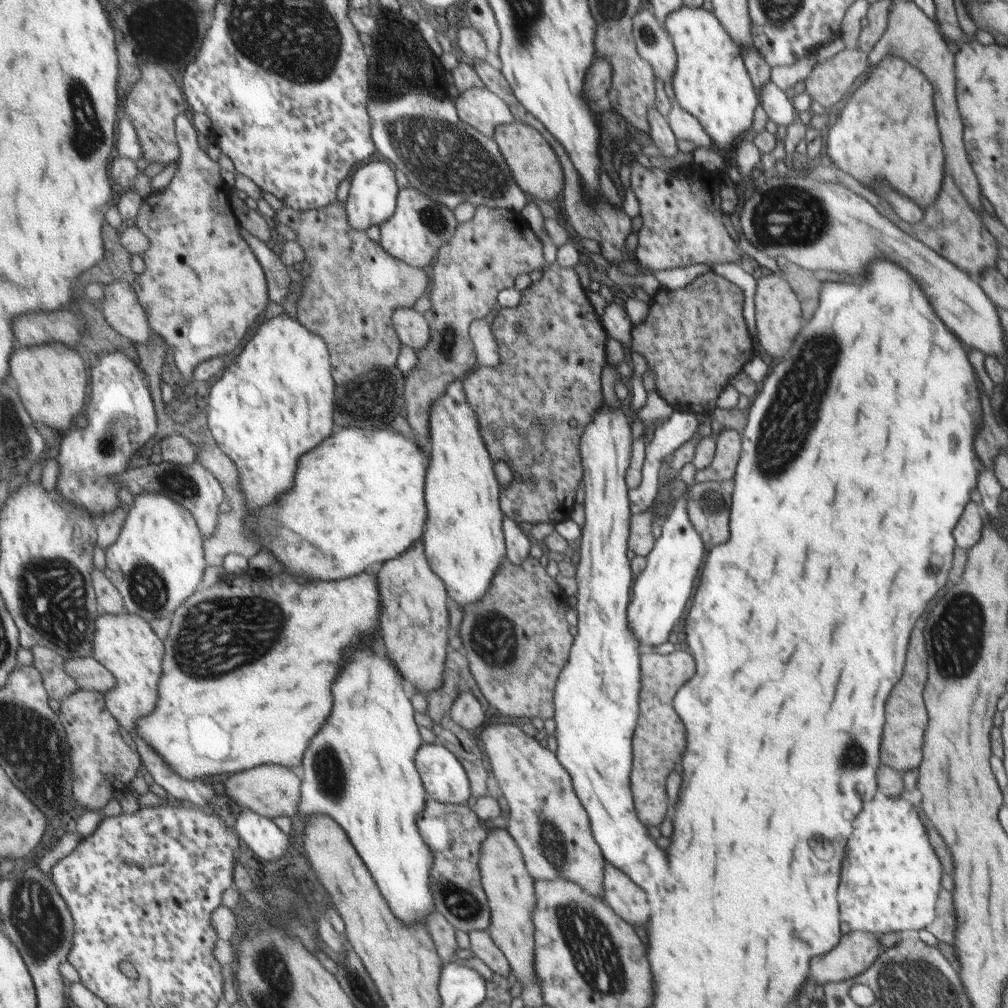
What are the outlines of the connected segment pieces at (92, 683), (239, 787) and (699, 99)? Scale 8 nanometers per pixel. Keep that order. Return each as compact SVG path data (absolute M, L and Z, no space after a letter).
M92 654L85 658L71 658L65 662L67 674L77 681L83 690L107 694L117 686L117 678Z
M265 765L252 768L250 771L230 775L224 783L225 798L267 818L295 816L302 802L302 777L299 770L279 765Z
M682 4L665 16L663 26L676 54L671 80L676 104L699 121L712 149L729 150L751 126L753 110L757 106L751 78L747 76L737 52L739 46L714 13L701 6L689 8Z

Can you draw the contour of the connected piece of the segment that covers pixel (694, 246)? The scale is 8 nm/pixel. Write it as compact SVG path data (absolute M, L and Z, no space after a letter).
M631 160L629 166L630 188L638 203L638 216L641 227L636 232L637 246L634 251L635 260L649 270L667 270L683 268L689 264L709 263L712 265L731 264L740 260L741 250L731 240L729 232L721 222L719 212L719 196L717 196L717 180L722 179L721 172L711 173L699 165L671 172L665 172L652 165L643 167L637 160Z

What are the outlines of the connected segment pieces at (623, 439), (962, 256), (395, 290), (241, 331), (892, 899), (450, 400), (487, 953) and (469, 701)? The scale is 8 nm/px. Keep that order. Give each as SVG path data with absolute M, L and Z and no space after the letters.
M605 402L595 410L589 426L585 428L582 439L583 461L583 513L584 523L580 529L579 560L576 564L574 580L577 585L575 609L577 611L577 632L574 646L570 648L569 660L558 676L553 689L554 736L557 742L555 756L559 756L563 768L567 768L571 780L575 780L574 792L590 818L594 840L602 851L605 863L623 868L639 888L649 886L667 886L669 862L655 840L647 834L645 826L637 820L631 790L629 790L629 772L631 772L631 734L637 724L637 694L639 694L639 646L630 627L626 611L629 610L631 572L625 556L627 540L627 488L625 472L629 462L629 426L619 408L605 408Z
M947 172L947 180L943 180L943 192L939 192L939 200L935 200L935 204L923 212L927 212L927 216L923 216L923 224L919 224L919 228L915 228L915 224L907 226L903 220L897 220L895 224L899 224L903 232L911 232L911 236L917 240L923 240L923 244L927 244L933 252L939 252L945 260L951 260L951 264L957 268L963 268L963 272L979 274L985 268L995 267L998 242L985 230L979 217L968 206L953 182L951 172Z
M338 199L325 207L305 211L284 205L274 211L273 220L289 227L296 234L296 241L304 253L304 265L309 266L309 270L303 271L300 276L304 289L299 300L297 318L311 332L323 336L323 341L328 344L336 384L347 386L373 368L395 365L399 340L391 328L391 310L412 308L415 301L429 291L427 276L420 265L408 265L385 256L382 246L367 238L363 230L351 228L347 204Z
M183 113L176 119L176 132L178 136L178 144L181 148L182 155L177 162L177 169L174 176L168 186L160 191L151 192L141 206L139 216L137 218L137 226L141 229L141 232L151 240L151 246L147 252L143 252L140 256L145 264L145 270L131 278L134 285L135 292L138 292L139 302L143 305L143 308L147 309L147 314L150 316L151 330L157 336L165 342L169 351L173 353L175 362L183 374L186 382L191 380L191 386L195 386L195 368L199 367L199 364L205 363L207 360L211 360L217 357L221 357L223 354L233 354L241 346L245 334L253 328L253 324L257 322L257 318L265 312L265 308L272 302L270 297L270 288L266 277L266 269L263 268L262 261L255 256L254 249L251 248L250 241L242 235L242 227L238 221L238 217L235 216L234 208L231 206L230 189L226 186L223 178L221 178L221 172L219 172L219 164L213 157L213 152L205 149L204 142L202 141L201 134L197 131L197 128L193 125L193 121L189 114Z
M900 797L869 800L867 808L859 812L855 836L847 844L843 884L839 884L839 904L843 904L839 916L843 916L851 931L863 934L921 930L935 918L933 908L941 888L939 878L941 864L913 805Z
M455 379L447 384L445 394L439 396L431 404L429 416L430 448L427 456L430 457L429 470L426 478L426 503L429 509L429 521L426 531L421 537L427 561L430 568L442 579L447 586L447 596L463 609L467 604L476 604L493 584L497 574L499 562L505 556L506 544L503 544L501 534L501 520L503 514L497 506L497 480L491 468L491 456L482 440L482 430L479 429L476 410L467 400L461 379Z
M488 930L467 932L469 949L491 972L505 978L509 974L509 965L503 953L493 944Z
M464 686L460 687L460 690L453 700L450 708L450 718L461 728L465 728L473 733L477 733L483 726L483 712L481 712L481 706L475 699L471 691L467 690Z

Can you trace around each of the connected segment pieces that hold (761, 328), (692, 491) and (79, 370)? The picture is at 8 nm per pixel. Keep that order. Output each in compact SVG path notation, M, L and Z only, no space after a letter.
M766 271L756 280L753 296L755 308L755 330L757 330L757 342L762 352L771 358L784 358L798 338L801 328L801 312L795 294L789 290L789 286L779 278L778 274Z
M707 481L688 488L687 518L709 549L727 540L731 481Z
M51 342L47 346L19 348L11 356L11 372L15 378L16 388L31 418L51 429L56 428L66 434L67 428L73 426L75 418L87 406L87 388L89 388L89 370L79 352L63 342Z

